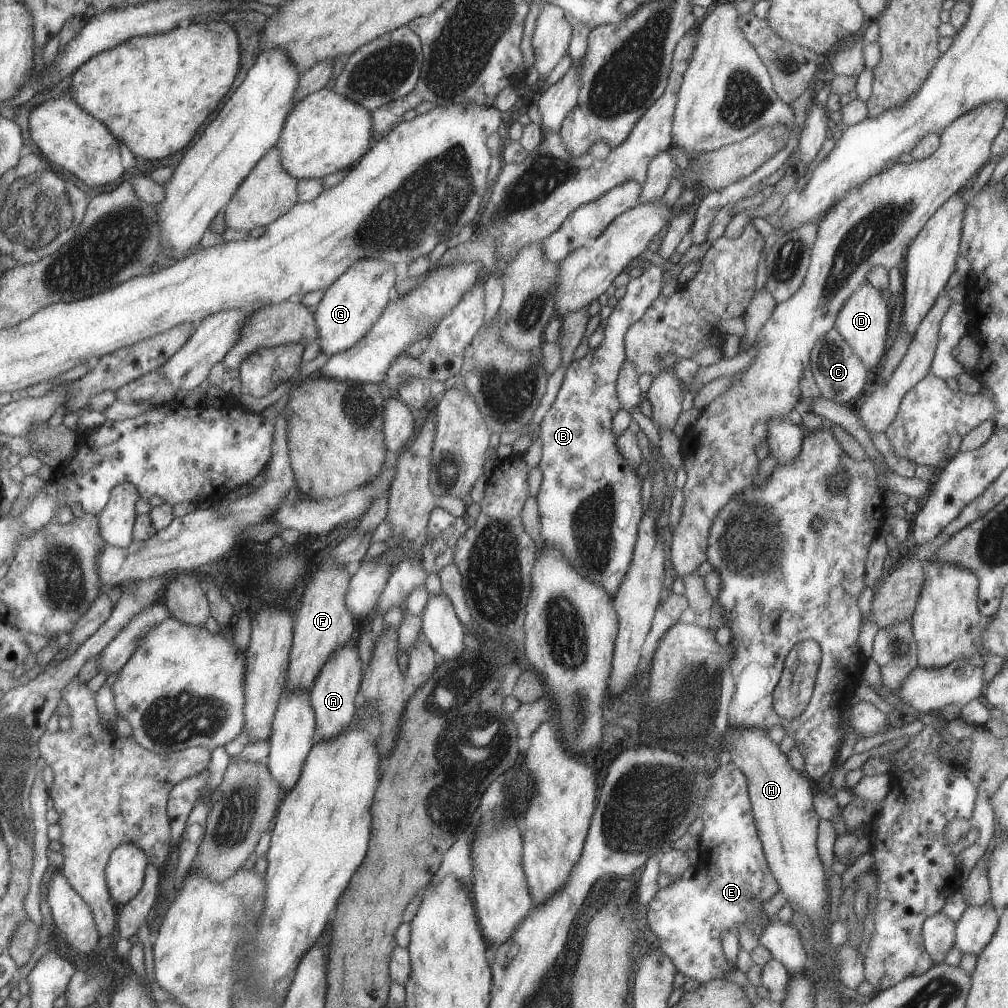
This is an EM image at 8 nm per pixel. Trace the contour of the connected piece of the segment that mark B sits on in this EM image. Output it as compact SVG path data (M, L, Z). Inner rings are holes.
M652 263L644 264L644 271L640 276L636 278L632 278L626 284L626 291L624 296L617 300L615 306L612 308L609 316L607 316L605 320L605 327L603 330L604 337L601 343L590 350L590 352L586 352L582 358L578 358L576 360L572 360L565 369L562 383L558 389L558 392L555 396L555 399L551 403L549 409L543 415L540 425L539 425L539 440L541 440L541 456L538 462L538 466L541 469L541 482L539 489L536 493L536 501L537 501L537 510L540 514L540 535L542 540L545 540L546 544L549 546L555 546L555 548L559 548L559 552L565 556L565 560L569 560L569 564L573 566L573 570L575 572L579 572L582 576L585 576L586 579L593 580L593 583L601 586L609 596L615 596L615 592L617 592L617 588L619 588L619 584L621 584L621 580L623 580L623 576L625 576L625 572L627 572L627 568L629 568L629 564L631 564L631 556L633 556L633 546L635 546L635 538L637 538L637 526L639 526L639 520L641 520L643 509L641 508L641 478L638 477L637 474L637 466L628 466L626 460L620 453L617 451L615 446L616 436L611 432L611 418L619 408L621 408L621 404L619 402L615 380L617 380L617 374L619 374L619 368L621 368L621 364L623 364L623 360L625 360L625 351L624 351L624 336L626 330L629 328L630 324L633 324L636 320L639 320L641 316L643 316L643 312L645 309L657 298L657 295L660 294L661 286L662 286L662 276L663 271L661 267L654 266Z

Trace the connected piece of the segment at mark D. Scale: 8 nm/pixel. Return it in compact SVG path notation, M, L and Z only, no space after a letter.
M865 282L845 300L845 304L837 312L837 318L833 324L837 334L845 339L870 375L879 367L879 362L885 354L885 336L887 336L887 328L889 328L888 310L889 306L881 297L880 291Z

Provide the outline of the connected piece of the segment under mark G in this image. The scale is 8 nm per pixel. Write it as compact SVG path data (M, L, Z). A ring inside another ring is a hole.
M361 258L351 268L333 280L313 312L320 352L329 356L351 348L369 332L369 328L381 316L385 305L395 296L395 272L392 264L377 258Z

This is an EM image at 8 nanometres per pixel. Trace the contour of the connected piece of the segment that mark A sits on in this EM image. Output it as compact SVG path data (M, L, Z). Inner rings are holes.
M352 637L345 644L341 644L329 656L329 660L325 660L325 664L321 666L321 670L317 672L317 678L313 680L313 684L309 688L308 694L314 712L317 740L327 740L327 738L341 734L353 720L354 700L362 679L362 664L357 647L354 646L354 639Z

